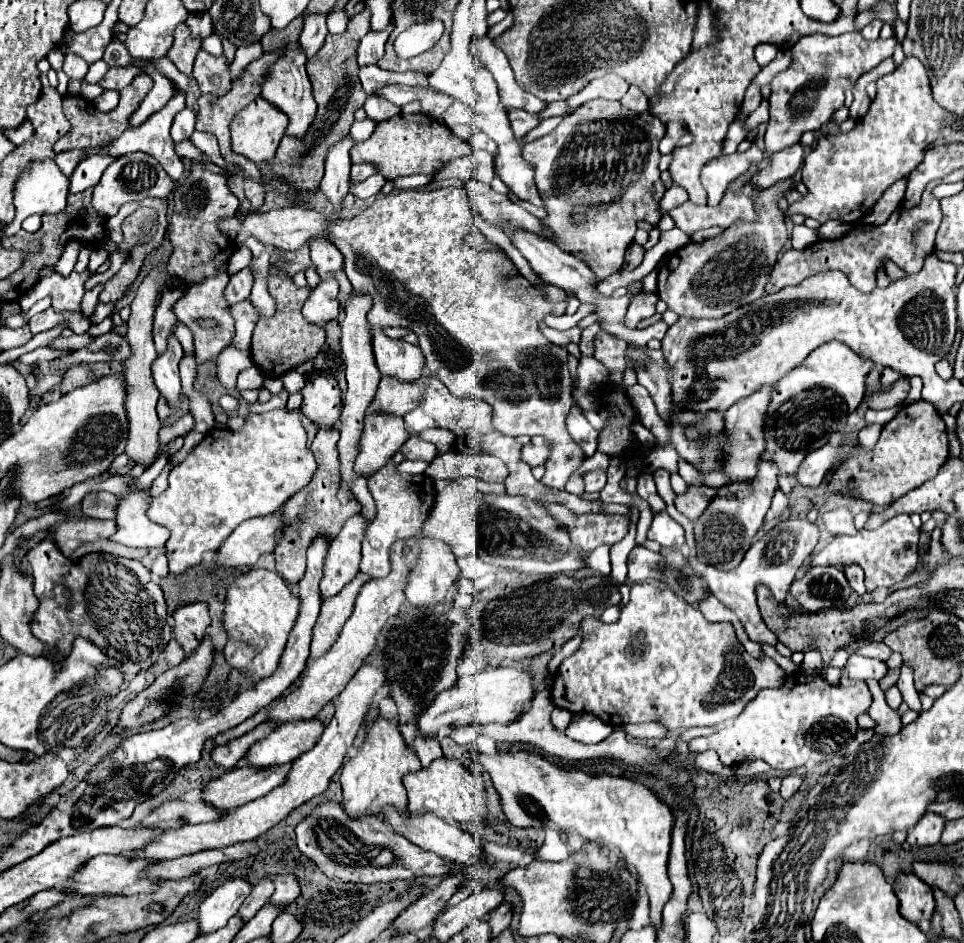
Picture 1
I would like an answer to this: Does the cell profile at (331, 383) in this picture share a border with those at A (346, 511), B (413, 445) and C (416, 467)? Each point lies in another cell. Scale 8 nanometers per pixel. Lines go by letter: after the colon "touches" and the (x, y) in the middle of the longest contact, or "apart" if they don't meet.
A: touches (326, 427)
B: apart
C: apart

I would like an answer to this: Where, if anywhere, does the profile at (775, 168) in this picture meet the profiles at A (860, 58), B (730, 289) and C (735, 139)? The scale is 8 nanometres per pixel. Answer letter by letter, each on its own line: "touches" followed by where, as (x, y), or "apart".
A: touches (779, 151)
B: touches (778, 182)
C: apart

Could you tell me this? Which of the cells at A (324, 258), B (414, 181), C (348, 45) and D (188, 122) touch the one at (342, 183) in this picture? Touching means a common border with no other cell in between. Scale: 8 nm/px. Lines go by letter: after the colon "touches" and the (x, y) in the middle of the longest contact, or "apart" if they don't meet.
A: apart
B: apart
C: touches (325, 159)
D: apart

